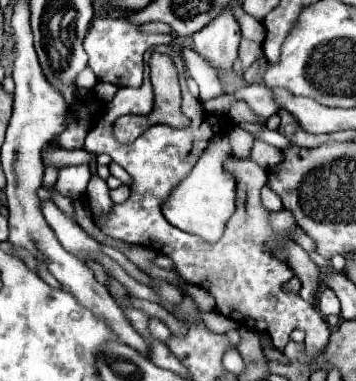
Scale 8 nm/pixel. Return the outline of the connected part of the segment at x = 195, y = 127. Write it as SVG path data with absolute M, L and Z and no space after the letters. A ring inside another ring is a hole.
M157 45L145 53L145 75L143 85L137 89L121 87L115 97L105 105L105 113L99 119L99 123L113 123L121 115L149 115L153 109L153 87L149 81L149 59L153 51L165 53L173 59L177 71L179 71L179 83L181 83L181 97L183 97L183 113L191 119L191 123L183 129L173 129L169 125L151 125L141 133L133 143L121 145L115 141L111 129L107 125L95 125L87 139L83 149L91 151L95 155L107 153L117 165L127 169L131 175L131 197L123 205L115 205L111 215L101 223L101 231L113 239L121 239L127 243L151 247L157 253L163 253L171 257L177 265L179 275L209 291L217 299L217 311L233 321L243 321L241 325L267 333L275 345L277 351L283 351L289 339L289 333L295 329L305 331L305 353L307 363L311 365L319 353L329 343L329 325L321 317L321 313L305 301L299 293L287 291L285 283L293 277L293 271L279 259L275 259L269 253L267 241L273 235L287 235L291 239L291 231L295 227L295 219L289 211L269 213L263 209L259 191L267 181L265 169L261 169L257 163L247 159L233 159L229 157L225 161L225 169L229 169L237 179L237 211L227 223L225 235L217 243L205 243L203 239L189 235L181 229L175 229L167 223L167 219L161 213L161 201L171 193L171 189L191 171L191 167L197 163L199 155L207 149L211 137L215 131L223 131L227 119L207 113L199 109L199 101L189 93L185 83L185 63L181 59L181 53L171 45Z

